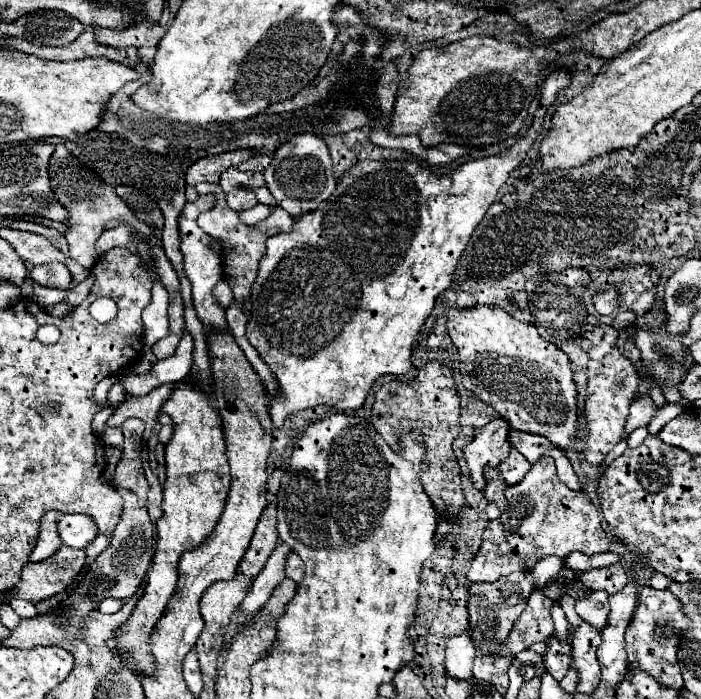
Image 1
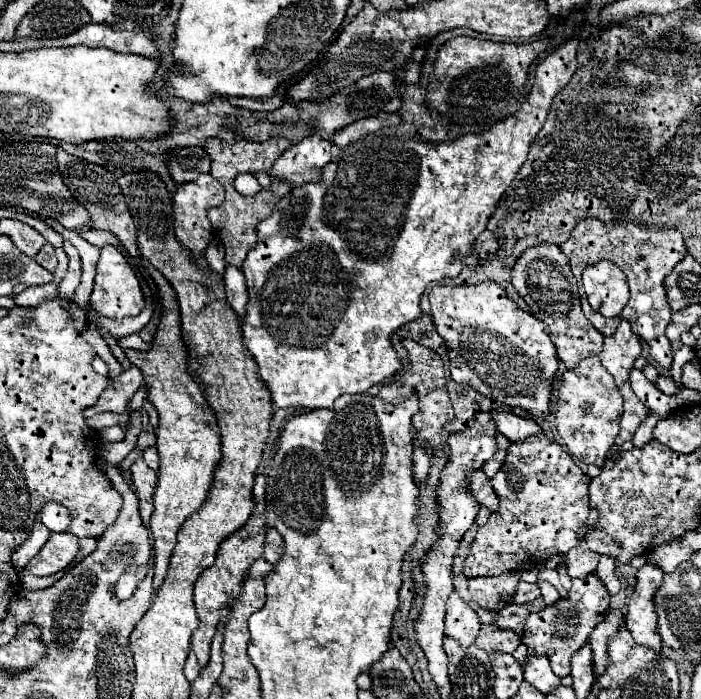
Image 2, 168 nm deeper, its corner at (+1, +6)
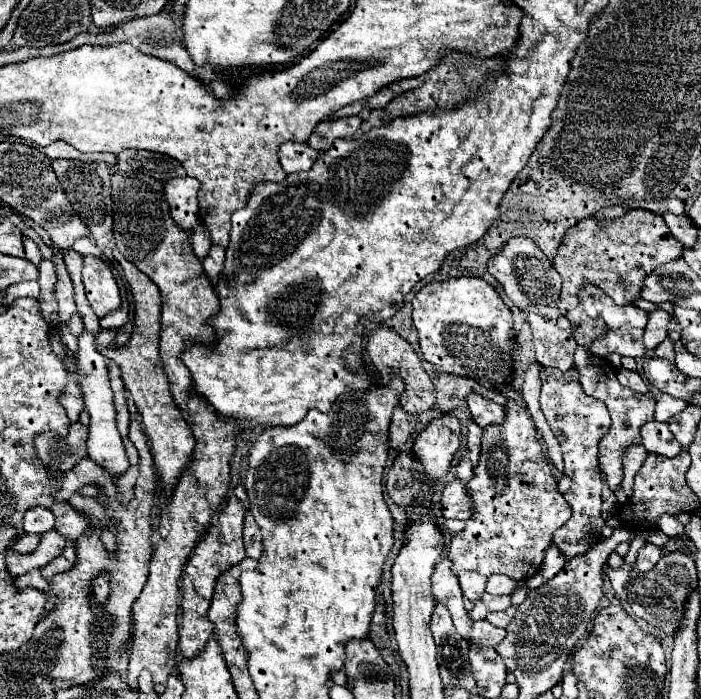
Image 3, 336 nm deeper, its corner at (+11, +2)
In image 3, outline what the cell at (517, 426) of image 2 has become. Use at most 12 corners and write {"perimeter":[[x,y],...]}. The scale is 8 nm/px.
{"perimeter":[[469,393],[473,421],[483,429],[505,423],[505,409]]}

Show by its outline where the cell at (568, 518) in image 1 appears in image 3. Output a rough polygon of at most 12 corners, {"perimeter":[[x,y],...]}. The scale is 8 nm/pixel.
{"perimeter":[[513,387],[483,429],[455,575],[539,573],[571,507]]}

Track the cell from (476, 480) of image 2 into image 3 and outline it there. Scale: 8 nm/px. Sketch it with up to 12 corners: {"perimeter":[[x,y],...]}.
{"perimeter":[[467,483],[445,485],[441,511],[445,519],[473,517]]}

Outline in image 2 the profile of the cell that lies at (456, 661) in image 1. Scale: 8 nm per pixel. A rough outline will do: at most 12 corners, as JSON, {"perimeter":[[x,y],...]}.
{"perimeter":[[453,591],[447,599],[445,635],[473,645],[481,623]]}

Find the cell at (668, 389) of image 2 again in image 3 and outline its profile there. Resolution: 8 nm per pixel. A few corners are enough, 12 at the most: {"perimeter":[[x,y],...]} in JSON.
{"perimeter":[[617,369],[617,381],[637,393],[647,393],[639,373]]}

